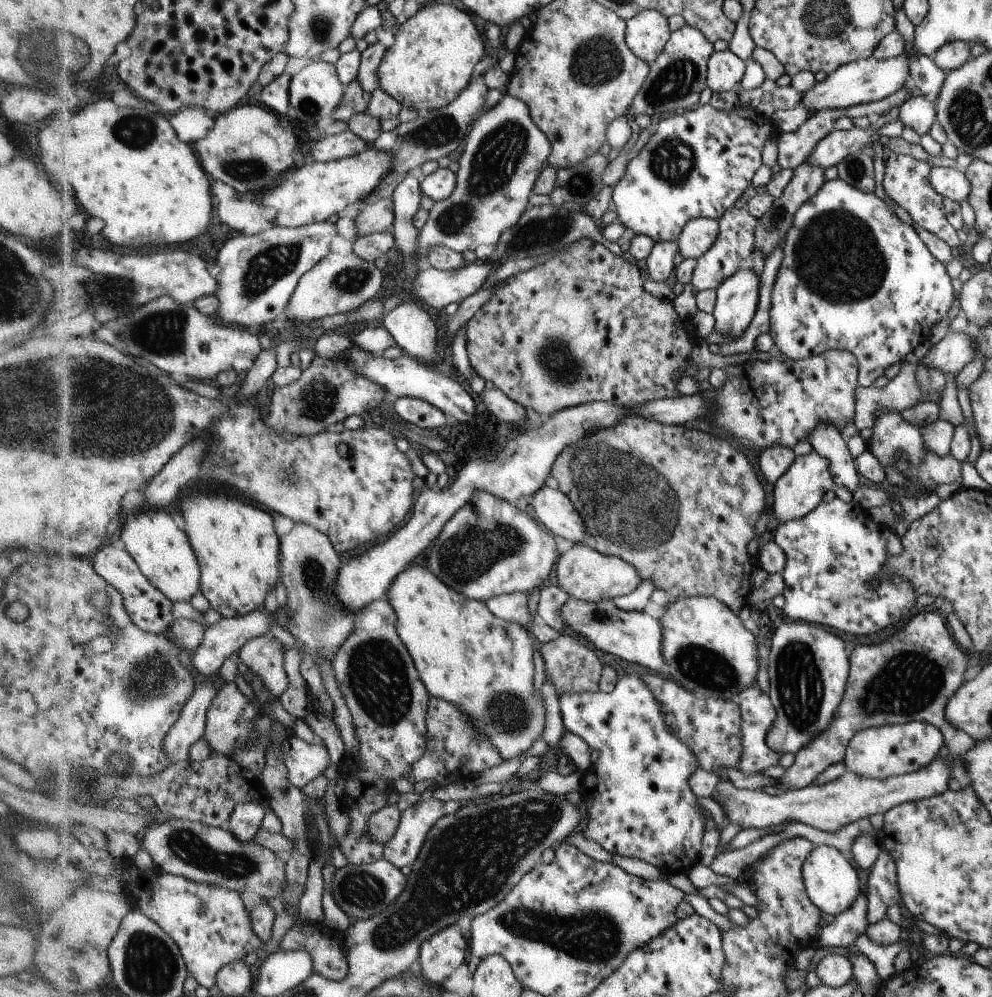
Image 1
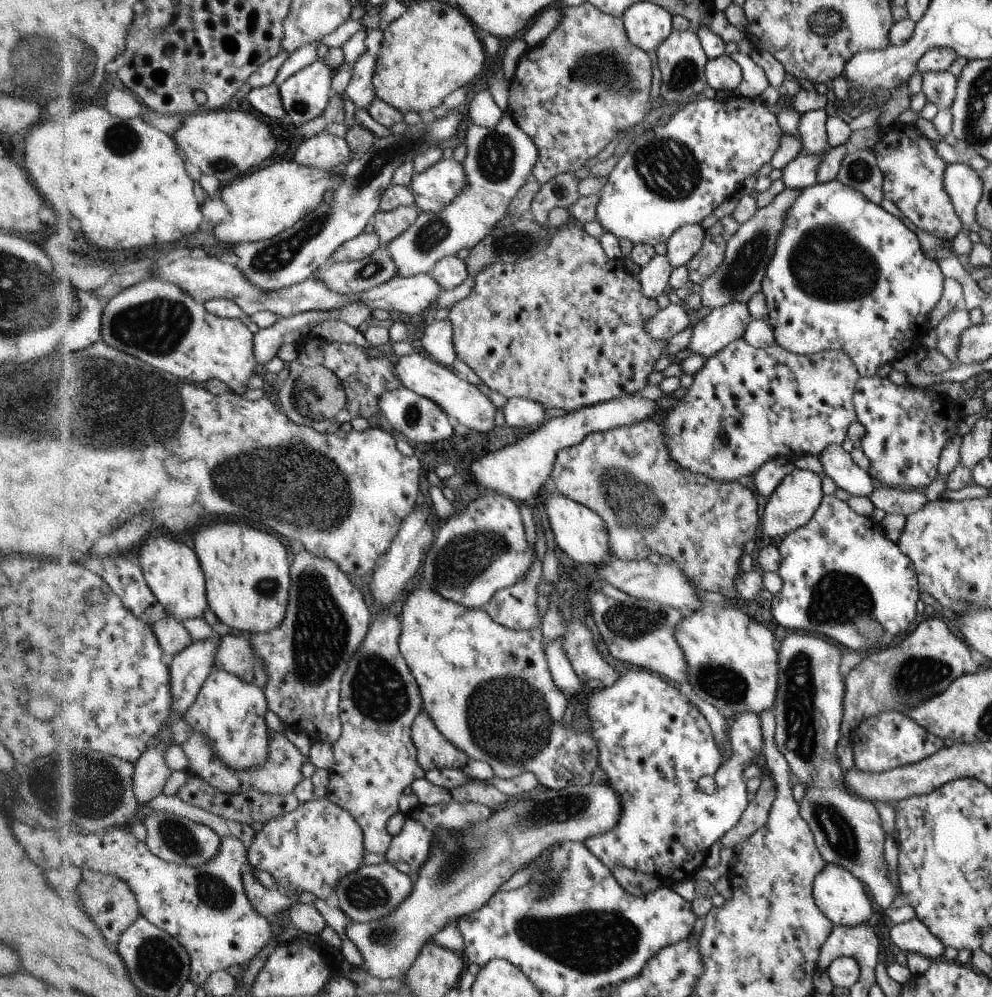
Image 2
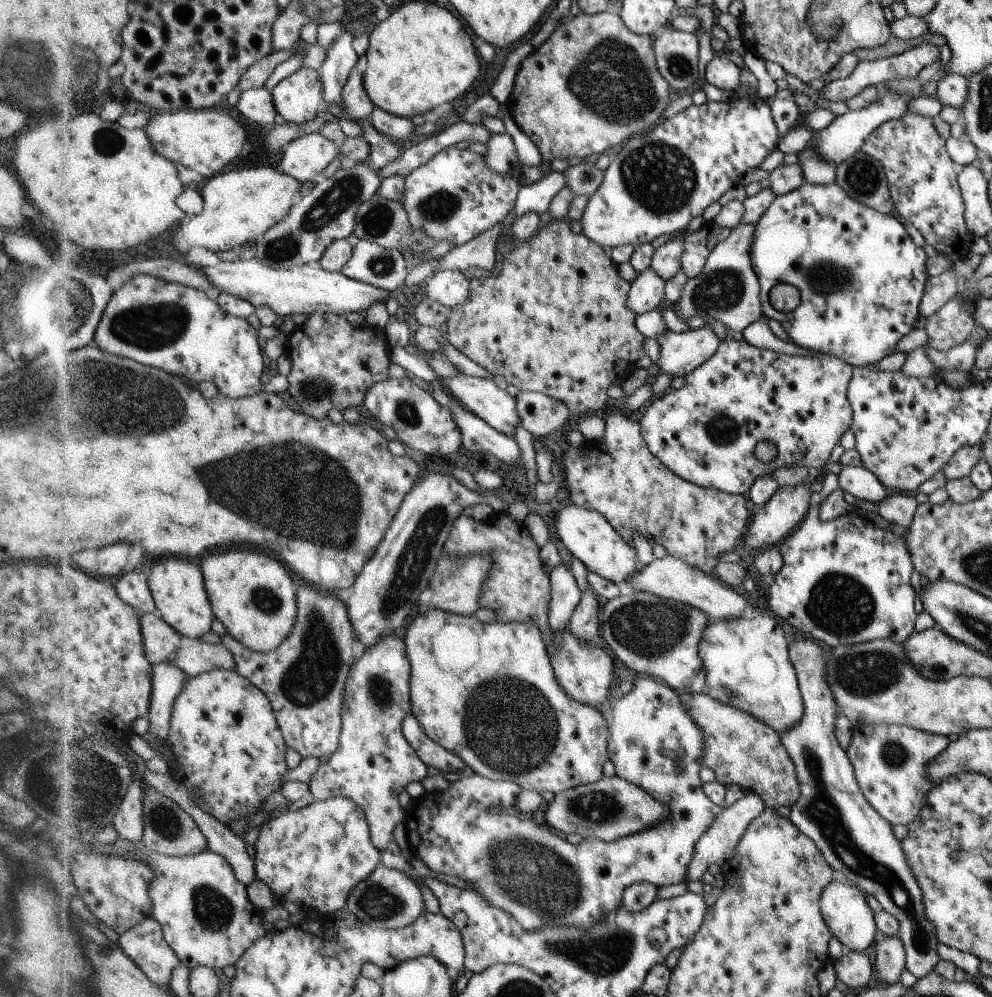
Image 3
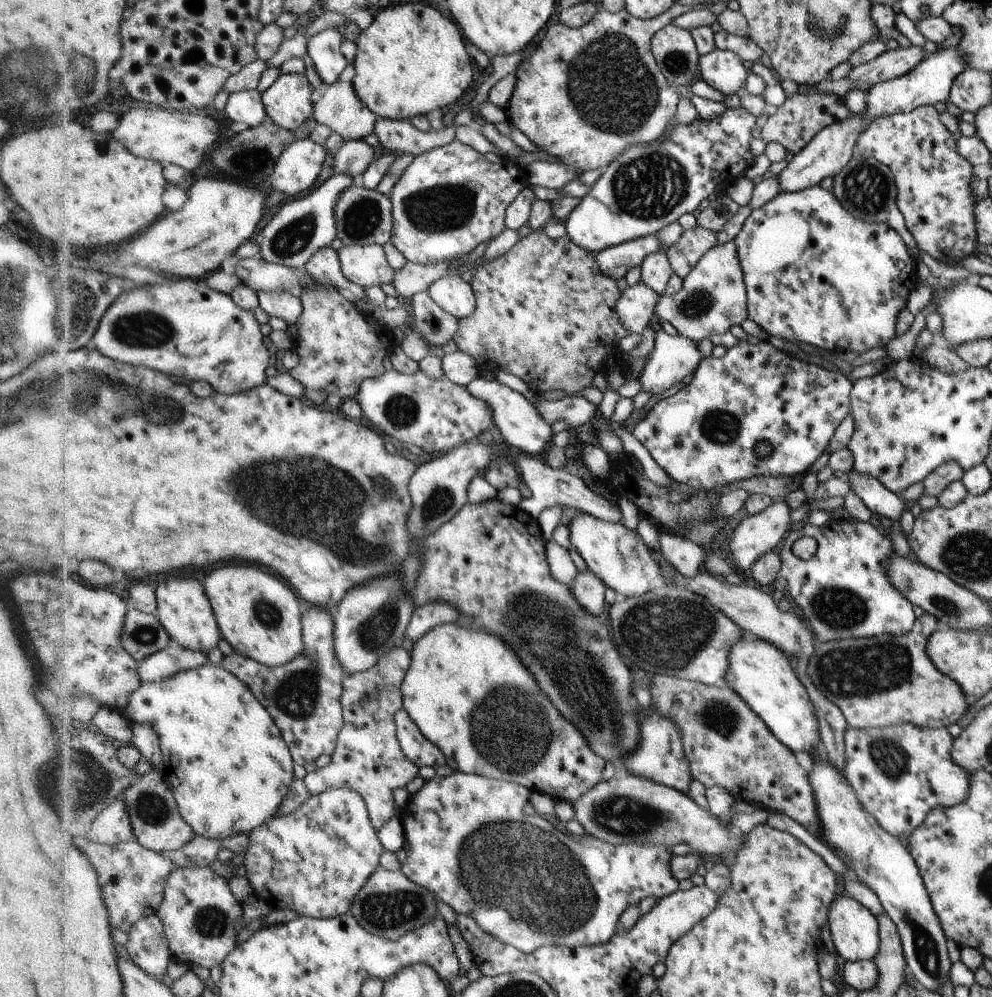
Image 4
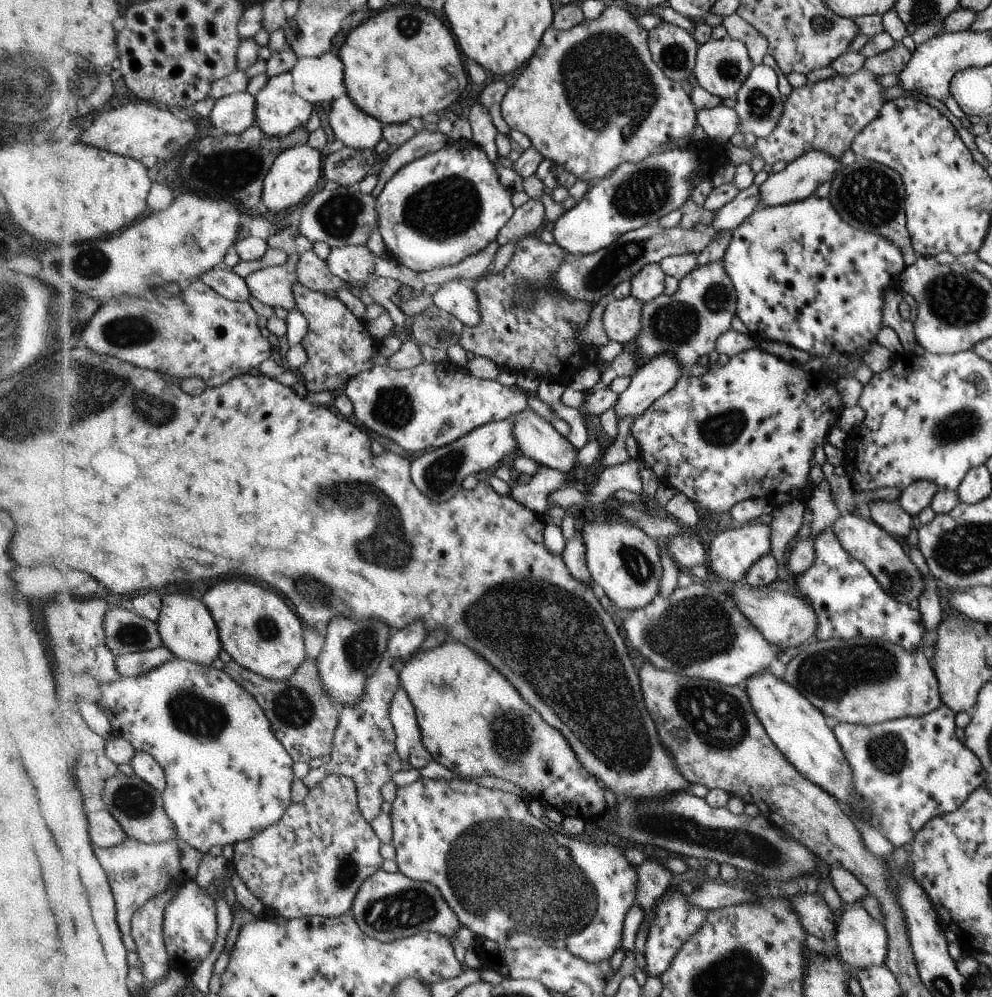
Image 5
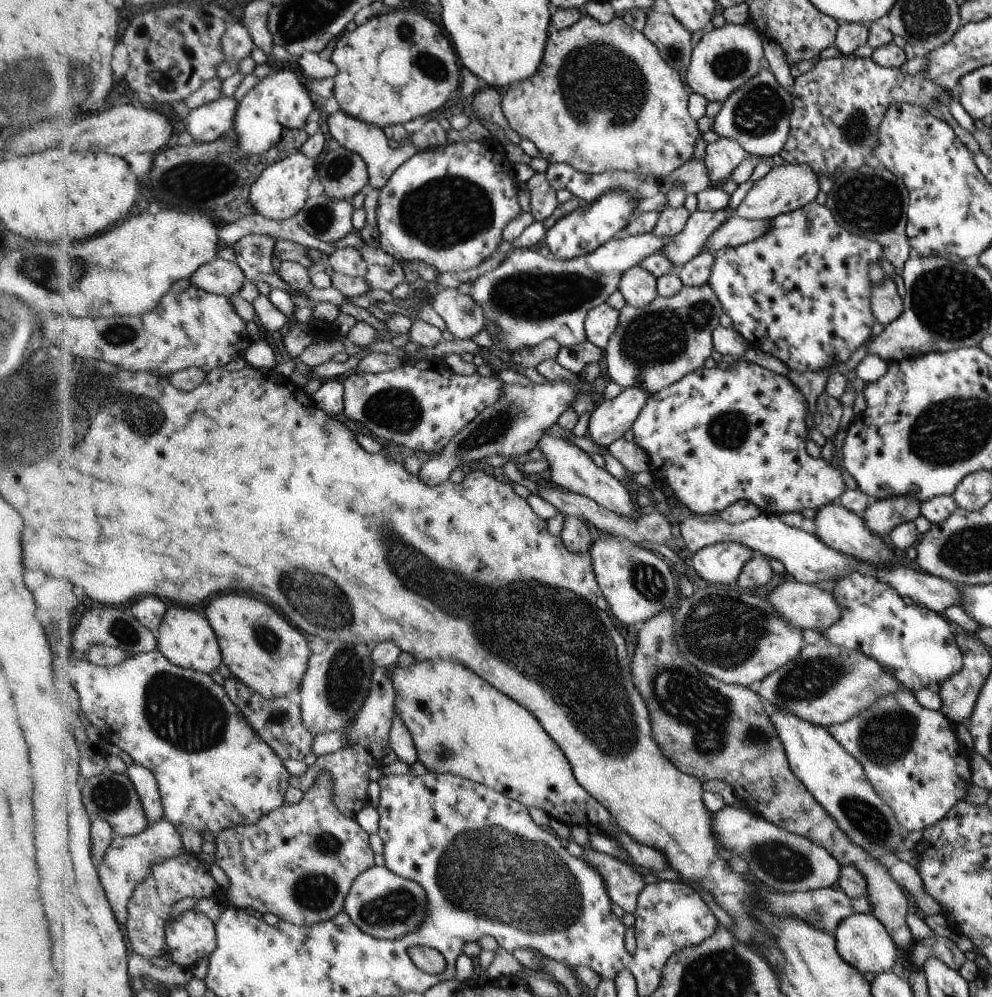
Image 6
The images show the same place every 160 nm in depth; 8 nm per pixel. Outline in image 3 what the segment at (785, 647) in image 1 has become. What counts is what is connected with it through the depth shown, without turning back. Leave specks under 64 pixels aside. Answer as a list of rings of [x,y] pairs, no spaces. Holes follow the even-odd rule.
[[[804,638],[804,640],[795,640],[794,642],[792,642],[791,661],[795,664],[795,673],[797,674],[799,681],[799,690],[802,694],[805,710],[802,721],[800,721],[799,724],[792,725],[791,729],[788,729],[786,733],[780,735],[787,753],[791,755],[791,758],[795,763],[796,774],[798,776],[801,788],[801,793],[799,794],[798,801],[796,801],[794,806],[792,807],[789,818],[793,823],[795,823],[797,827],[799,827],[800,831],[803,831],[804,834],[808,835],[808,838],[811,838],[816,843],[816,846],[819,847],[819,849],[822,851],[823,857],[827,859],[828,864],[830,864],[833,869],[836,869],[836,872],[842,872],[842,874],[844,874],[844,876],[846,876],[846,878],[848,878],[850,882],[853,882],[857,887],[859,887],[860,890],[864,890],[866,894],[872,894],[876,898],[876,900],[880,902],[884,911],[892,913],[898,919],[898,922],[900,923],[899,939],[903,942],[903,947],[905,948],[906,953],[905,969],[908,970],[908,972],[914,974],[917,979],[926,977],[928,973],[931,973],[933,971],[934,965],[940,960],[940,958],[938,958],[938,934],[936,934],[936,930],[931,923],[931,920],[929,920],[929,918],[926,918],[922,893],[920,887],[918,886],[918,883],[916,882],[916,879],[910,872],[910,867],[907,863],[906,854],[904,854],[902,842],[898,842],[898,840],[896,840],[896,836],[892,834],[892,826],[890,826],[890,824],[888,824],[888,822],[884,820],[883,815],[881,815],[879,811],[877,811],[875,807],[873,807],[871,803],[868,802],[866,795],[863,793],[862,787],[859,785],[858,779],[855,777],[855,770],[852,770],[853,763],[851,762],[851,760],[848,760],[849,756],[846,756],[846,752],[844,752],[844,749],[837,741],[836,701],[835,695],[833,694],[831,686],[829,685],[827,679],[828,658],[824,656],[823,649],[818,646],[818,644],[816,644],[816,641],[812,642],[812,640],[806,640],[806,638]]]

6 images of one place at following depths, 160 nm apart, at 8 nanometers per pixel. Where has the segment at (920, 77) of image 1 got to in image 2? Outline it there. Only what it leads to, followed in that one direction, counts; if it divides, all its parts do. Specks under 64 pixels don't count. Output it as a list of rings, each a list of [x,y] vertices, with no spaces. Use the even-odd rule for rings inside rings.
[[[924,71],[922,89],[928,103],[934,103],[938,110],[949,109],[956,94],[957,78],[950,71]]]

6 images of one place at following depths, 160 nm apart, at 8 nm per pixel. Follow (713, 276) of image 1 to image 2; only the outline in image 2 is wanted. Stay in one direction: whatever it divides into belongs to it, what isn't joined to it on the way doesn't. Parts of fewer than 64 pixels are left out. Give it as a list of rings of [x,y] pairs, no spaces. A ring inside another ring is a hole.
[[[729,215],[705,230],[700,252],[688,264],[685,264],[689,270],[692,288],[699,287],[718,270],[718,267],[723,263],[728,241],[738,228],[740,228],[739,222]]]

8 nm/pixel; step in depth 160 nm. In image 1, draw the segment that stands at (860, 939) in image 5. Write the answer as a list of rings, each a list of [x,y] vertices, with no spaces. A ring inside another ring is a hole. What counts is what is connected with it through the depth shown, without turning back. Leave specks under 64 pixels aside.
[[[815,845],[813,852],[808,856],[803,866],[802,873],[808,896],[826,914],[838,916],[844,910],[850,909],[859,898],[860,880],[858,880],[858,872],[842,856],[842,852],[838,852],[838,849],[832,848],[832,846]]]

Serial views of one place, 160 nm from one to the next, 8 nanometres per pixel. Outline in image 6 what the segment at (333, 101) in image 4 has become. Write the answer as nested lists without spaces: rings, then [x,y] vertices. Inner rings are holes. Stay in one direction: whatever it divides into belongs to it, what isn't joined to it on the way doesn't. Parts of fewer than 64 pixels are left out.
[[[342,109],[331,114],[328,117],[327,123],[329,124],[331,135],[341,147],[345,146],[348,150],[362,157],[362,160],[366,163],[369,174],[368,188],[375,189],[376,191],[386,186],[388,179],[394,174],[396,169],[419,151],[419,148],[414,146],[410,141],[392,149],[388,145],[388,138],[383,129],[379,126],[358,120],[352,115],[345,114]]]

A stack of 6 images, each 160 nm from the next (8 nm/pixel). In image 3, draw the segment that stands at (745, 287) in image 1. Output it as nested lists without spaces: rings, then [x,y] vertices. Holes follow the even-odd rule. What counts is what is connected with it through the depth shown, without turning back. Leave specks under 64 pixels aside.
[[[708,323],[702,328],[688,329],[686,332],[675,333],[669,330],[656,340],[661,348],[656,362],[660,367],[658,375],[668,373],[673,378],[694,372],[710,360],[722,342]]]

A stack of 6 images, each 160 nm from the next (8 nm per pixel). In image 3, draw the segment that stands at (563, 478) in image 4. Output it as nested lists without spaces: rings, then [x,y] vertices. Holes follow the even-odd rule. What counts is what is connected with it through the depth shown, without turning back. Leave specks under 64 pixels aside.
[[[409,372],[407,377],[416,385],[428,389],[441,406],[451,411],[461,430],[461,438],[465,448],[478,450],[478,452],[480,450],[488,452],[496,456],[498,460],[516,462],[516,464],[520,461],[523,463],[518,444],[512,436],[494,430],[484,420],[467,411],[456,399],[440,390],[440,388],[433,389],[429,383],[416,377],[412,372]]]

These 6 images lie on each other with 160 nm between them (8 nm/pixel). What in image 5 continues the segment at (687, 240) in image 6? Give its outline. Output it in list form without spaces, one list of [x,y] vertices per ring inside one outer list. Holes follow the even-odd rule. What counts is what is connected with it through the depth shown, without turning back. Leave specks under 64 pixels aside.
[[[753,184],[741,190],[734,200],[716,211],[712,227],[716,231],[733,231],[746,218],[750,217],[756,208],[759,208],[760,202],[761,192],[759,185]]]

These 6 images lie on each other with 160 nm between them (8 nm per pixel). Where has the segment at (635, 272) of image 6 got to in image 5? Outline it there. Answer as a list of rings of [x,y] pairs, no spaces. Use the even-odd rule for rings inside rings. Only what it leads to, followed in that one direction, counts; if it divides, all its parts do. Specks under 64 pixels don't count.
[[[660,263],[647,264],[635,274],[631,282],[631,294],[643,303],[654,301],[664,293],[667,275],[662,270]]]

